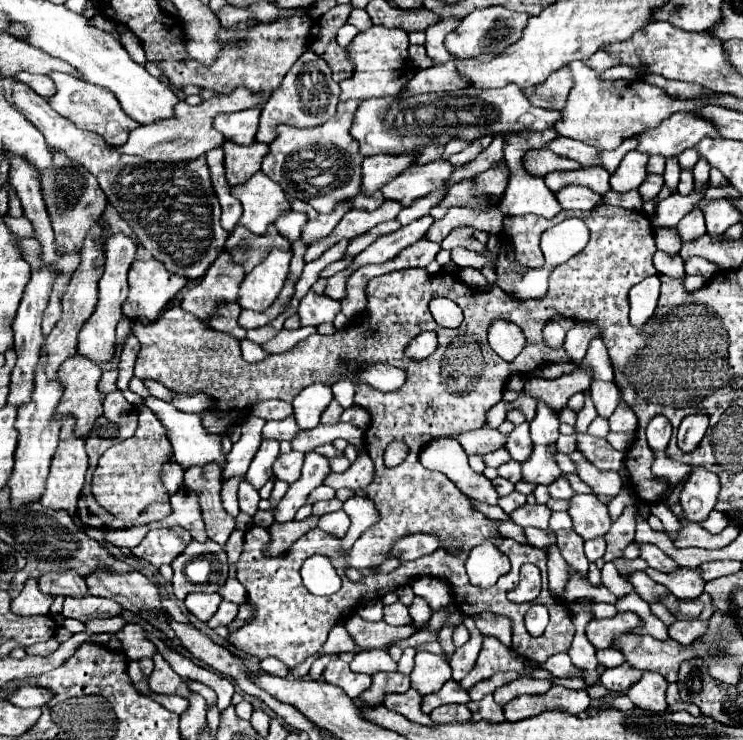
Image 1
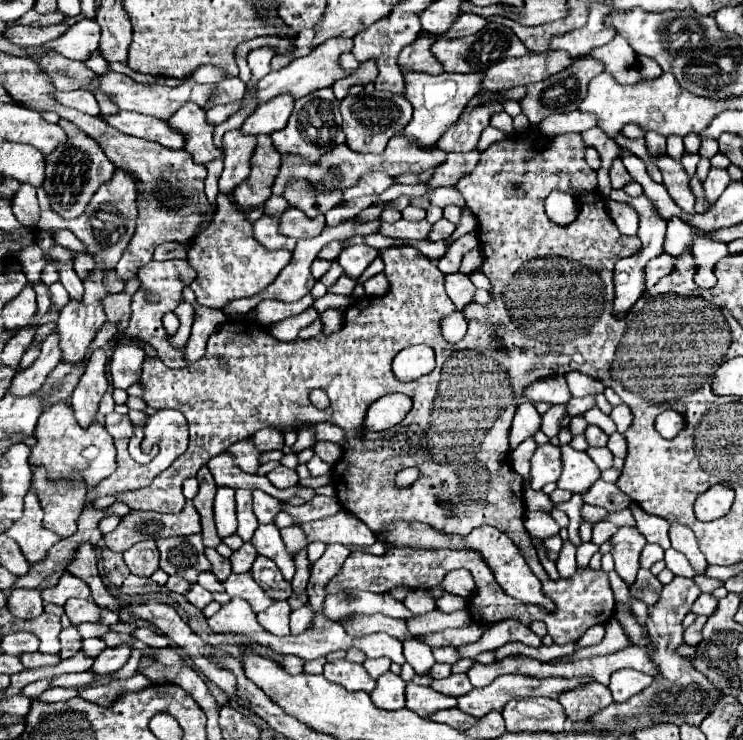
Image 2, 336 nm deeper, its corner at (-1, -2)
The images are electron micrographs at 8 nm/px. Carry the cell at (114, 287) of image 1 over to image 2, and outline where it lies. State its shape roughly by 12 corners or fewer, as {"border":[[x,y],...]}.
{"border":[[94,350],[74,394],[80,426],[96,420],[108,388],[106,352]]}

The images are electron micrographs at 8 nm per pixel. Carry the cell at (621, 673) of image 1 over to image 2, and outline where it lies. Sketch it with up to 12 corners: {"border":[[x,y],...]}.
{"border":[[618,670],[608,688],[614,702],[626,702],[652,684],[650,674]]}

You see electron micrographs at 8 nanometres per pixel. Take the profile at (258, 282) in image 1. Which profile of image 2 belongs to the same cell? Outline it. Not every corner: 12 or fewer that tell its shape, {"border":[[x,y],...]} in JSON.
{"border":[[234,202],[192,240],[196,302],[260,294],[292,252],[262,248]]}

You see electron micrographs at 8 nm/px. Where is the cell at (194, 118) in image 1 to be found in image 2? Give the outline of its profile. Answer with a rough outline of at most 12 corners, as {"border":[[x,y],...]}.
{"border":[[330,38],[270,72],[248,92],[256,106],[302,98],[350,70],[338,66],[352,38]]}

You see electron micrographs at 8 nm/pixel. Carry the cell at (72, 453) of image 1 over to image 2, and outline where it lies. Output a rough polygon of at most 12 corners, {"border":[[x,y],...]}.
{"border":[[80,472],[50,480],[32,474],[44,526],[62,538],[76,532],[86,484]]}

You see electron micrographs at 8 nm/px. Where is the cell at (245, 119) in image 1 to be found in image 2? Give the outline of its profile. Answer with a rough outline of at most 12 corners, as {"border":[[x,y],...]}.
{"border":[[278,96],[242,124],[246,136],[282,130],[294,108],[292,96]]}

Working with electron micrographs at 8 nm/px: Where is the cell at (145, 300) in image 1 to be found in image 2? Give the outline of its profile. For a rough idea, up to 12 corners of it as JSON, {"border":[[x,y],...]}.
{"border":[[150,260],[138,270],[128,336],[188,366],[168,344],[162,314],[178,306],[196,272],[186,260]]}

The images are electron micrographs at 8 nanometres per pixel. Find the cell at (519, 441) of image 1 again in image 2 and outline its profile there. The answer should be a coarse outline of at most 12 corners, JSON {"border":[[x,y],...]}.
{"border":[[538,446],[530,464],[532,490],[562,472],[558,446]]}

